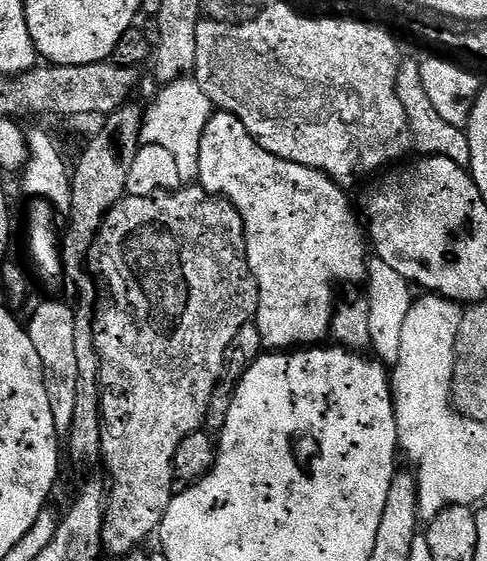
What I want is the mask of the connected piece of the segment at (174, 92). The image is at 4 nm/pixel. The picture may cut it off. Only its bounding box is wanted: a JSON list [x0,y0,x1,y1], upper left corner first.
[142,77,213,184]

